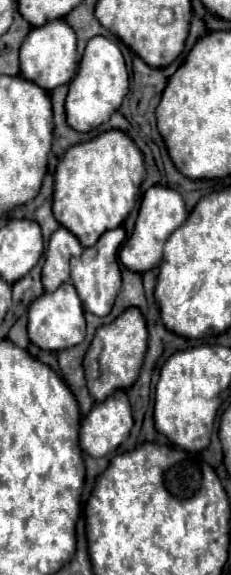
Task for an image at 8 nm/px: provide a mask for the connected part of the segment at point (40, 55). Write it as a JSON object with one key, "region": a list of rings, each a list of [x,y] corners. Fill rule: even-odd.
{"region":[[[64,19],[48,21],[42,27],[34,27],[20,47],[20,75],[38,87],[52,91],[72,79],[76,73],[76,35]]]}

